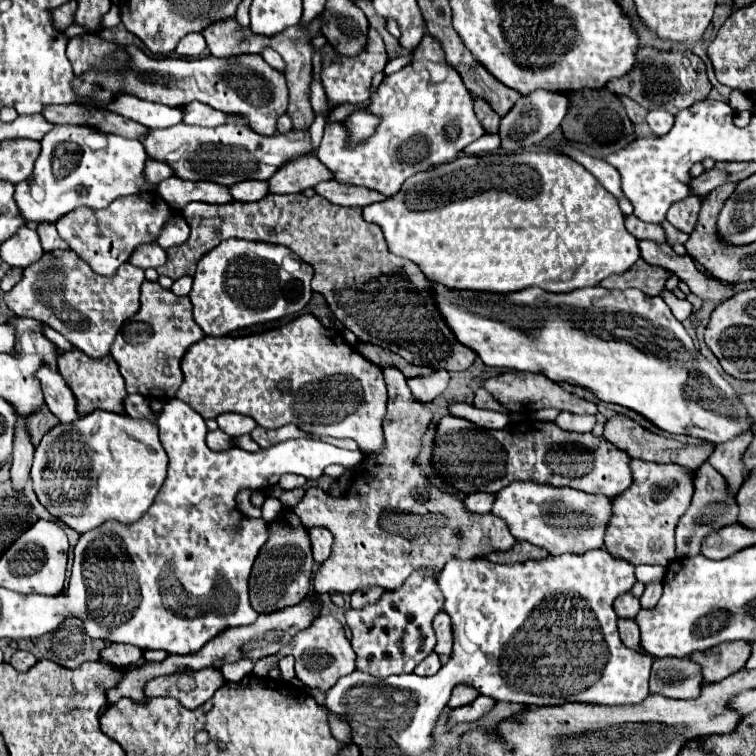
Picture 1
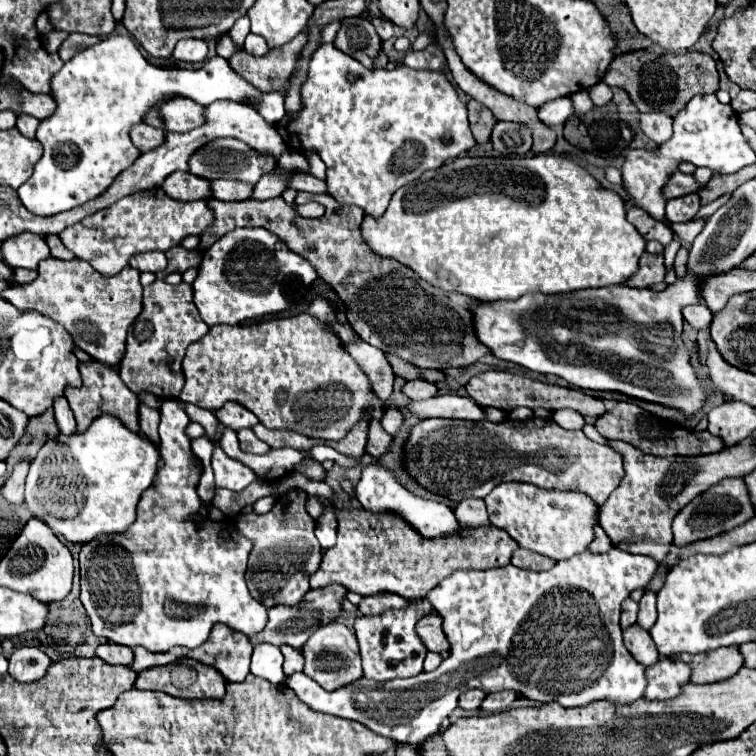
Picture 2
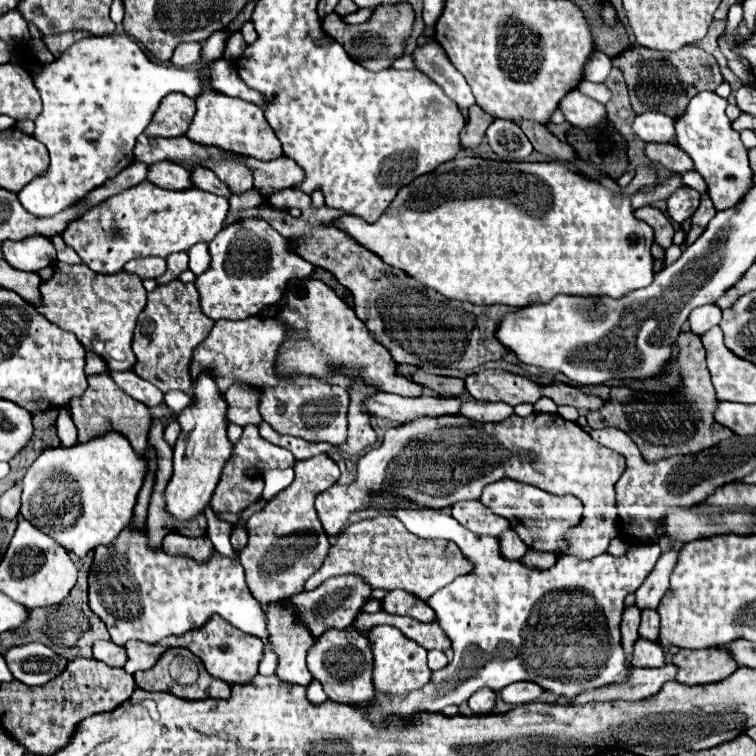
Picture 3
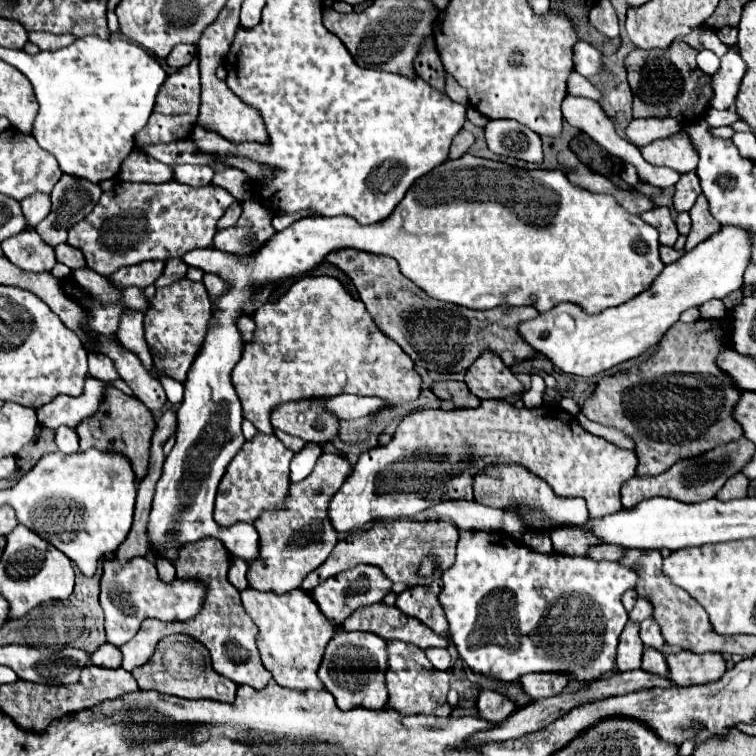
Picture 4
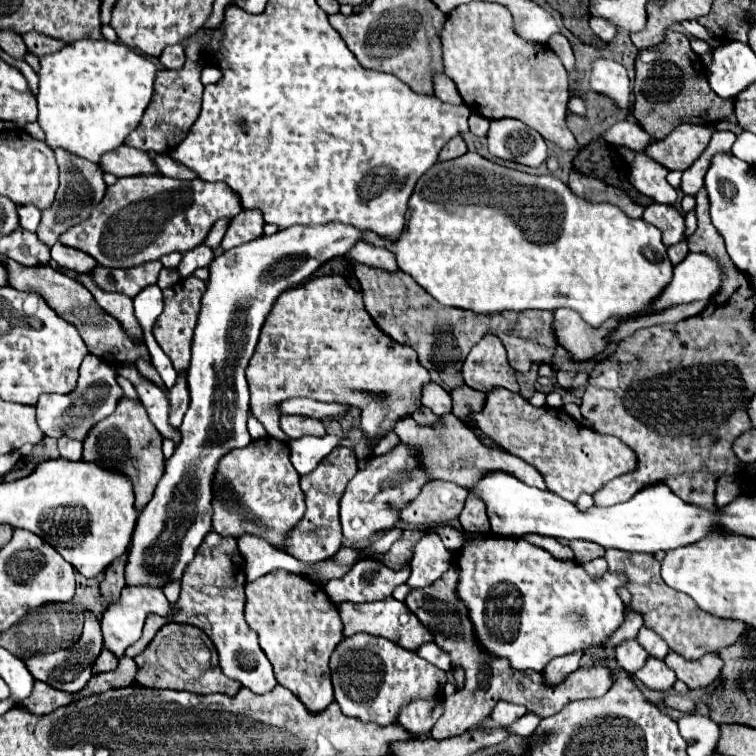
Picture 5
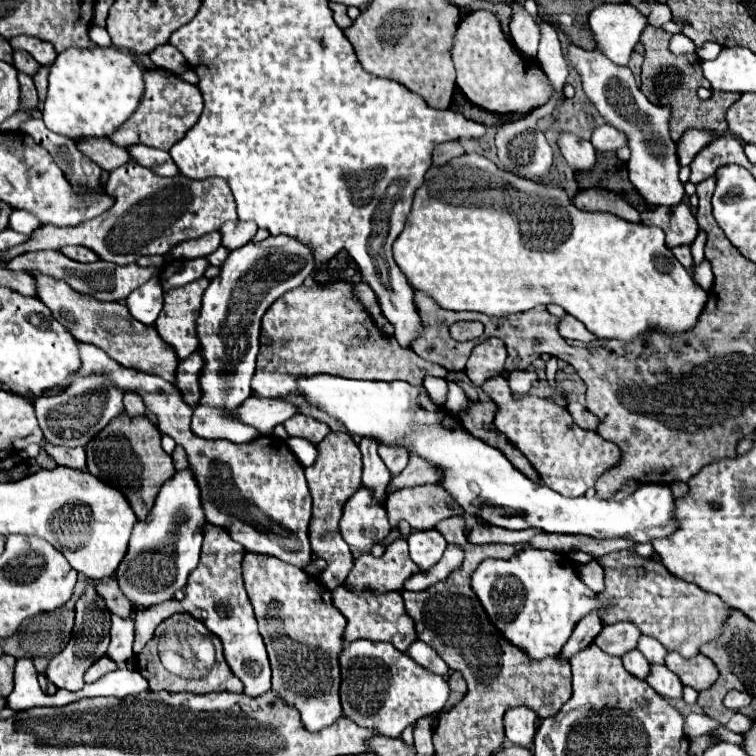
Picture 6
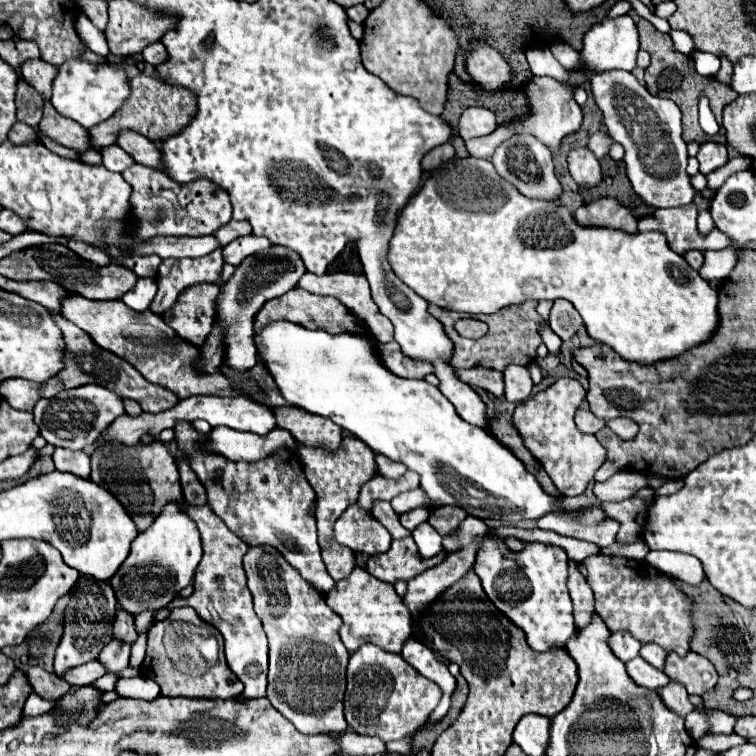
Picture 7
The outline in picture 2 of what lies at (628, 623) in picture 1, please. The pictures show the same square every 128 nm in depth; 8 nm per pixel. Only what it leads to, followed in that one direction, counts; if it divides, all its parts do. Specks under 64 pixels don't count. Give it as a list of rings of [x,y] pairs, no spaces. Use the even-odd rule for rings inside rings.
[[[632,624],[632,626],[624,628],[624,646],[644,666],[654,664],[660,658],[656,646],[652,644],[650,634],[644,628],[640,628],[638,624]]]

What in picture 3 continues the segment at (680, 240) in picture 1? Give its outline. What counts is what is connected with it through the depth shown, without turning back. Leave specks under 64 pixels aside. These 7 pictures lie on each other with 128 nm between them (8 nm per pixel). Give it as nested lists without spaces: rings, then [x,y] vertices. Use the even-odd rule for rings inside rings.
[[[702,194],[700,206],[698,206],[698,210],[696,210],[694,216],[692,216],[692,228],[690,228],[688,238],[686,238],[686,244],[688,244],[688,246],[706,230],[706,224],[714,218],[714,214],[716,214],[716,208],[714,208],[710,196],[708,196],[708,194]]]

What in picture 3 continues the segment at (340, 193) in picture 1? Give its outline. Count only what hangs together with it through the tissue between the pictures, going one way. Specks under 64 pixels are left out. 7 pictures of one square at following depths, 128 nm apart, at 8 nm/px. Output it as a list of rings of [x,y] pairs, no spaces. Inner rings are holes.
[[[242,156],[242,160],[254,172],[254,186],[258,190],[266,190],[266,194],[268,190],[278,192],[282,188],[294,188],[304,178],[304,170],[292,158],[286,156],[280,156],[272,162],[262,162],[248,156]]]

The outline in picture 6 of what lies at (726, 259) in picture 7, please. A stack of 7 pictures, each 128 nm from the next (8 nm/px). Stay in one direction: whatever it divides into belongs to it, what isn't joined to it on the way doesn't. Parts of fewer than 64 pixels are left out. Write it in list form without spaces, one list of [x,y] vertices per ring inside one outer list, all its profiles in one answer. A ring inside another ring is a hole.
[[[704,259],[700,265],[696,266],[693,277],[704,290],[709,291],[714,282],[714,274],[711,270],[710,262]]]

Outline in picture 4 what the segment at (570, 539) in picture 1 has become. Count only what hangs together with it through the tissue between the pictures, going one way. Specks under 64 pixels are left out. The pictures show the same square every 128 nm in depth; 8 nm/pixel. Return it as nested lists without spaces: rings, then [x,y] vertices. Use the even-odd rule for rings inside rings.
[[[518,464],[508,466],[488,466],[482,474],[474,478],[474,498],[476,502],[490,506],[490,508],[520,508],[524,512],[524,522],[532,532],[546,532],[548,530],[548,516],[556,520],[556,524],[584,524],[588,520],[586,502],[580,498],[560,498],[552,492],[552,488],[538,476],[532,476]]]

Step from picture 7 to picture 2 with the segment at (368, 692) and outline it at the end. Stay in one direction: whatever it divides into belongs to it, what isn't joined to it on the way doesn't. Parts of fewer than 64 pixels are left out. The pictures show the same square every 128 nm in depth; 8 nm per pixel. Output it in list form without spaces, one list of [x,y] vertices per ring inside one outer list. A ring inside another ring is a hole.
[[[332,622],[326,626],[320,626],[304,644],[300,650],[304,656],[304,674],[312,680],[316,680],[326,690],[336,690],[344,684],[350,684],[358,678],[362,678],[362,666],[360,666],[360,652],[356,636],[342,624]]]

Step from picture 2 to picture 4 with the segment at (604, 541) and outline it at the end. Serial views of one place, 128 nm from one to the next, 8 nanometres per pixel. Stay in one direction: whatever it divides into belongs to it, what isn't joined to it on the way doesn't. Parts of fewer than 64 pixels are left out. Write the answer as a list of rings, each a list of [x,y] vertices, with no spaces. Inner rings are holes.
[[[484,400],[478,408],[474,410],[418,410],[418,412],[412,412],[408,416],[404,416],[404,420],[398,424],[392,440],[386,444],[386,446],[376,446],[376,448],[370,448],[366,452],[360,454],[356,466],[354,466],[354,472],[346,478],[346,482],[340,486],[340,490],[334,494],[330,506],[328,506],[328,518],[332,522],[332,526],[336,528],[336,532],[350,532],[354,528],[364,528],[368,522],[372,520],[380,520],[380,518],[402,518],[402,516],[414,516],[426,508],[430,508],[434,502],[440,502],[440,500],[474,500],[473,480],[476,476],[476,472],[482,472],[486,466],[490,464],[520,464],[524,466],[528,472],[536,474],[536,476],[542,476],[544,482],[548,482],[552,486],[552,490],[558,494],[558,496],[580,496],[586,500],[589,510],[589,519],[594,520],[598,516],[608,516],[612,512],[618,512],[622,508],[620,504],[620,486],[622,482],[626,482],[630,476],[636,474],[636,466],[638,466],[638,458],[632,450],[622,450],[614,444],[610,444],[608,440],[600,440],[598,436],[592,436],[590,432],[586,432],[576,416],[568,414],[566,410],[562,410],[560,406],[538,406],[534,410],[528,410],[528,408],[514,408],[512,404],[508,402],[502,402],[502,400]],[[579,526],[575,528],[557,528],[550,532],[554,552],[566,556],[586,556],[592,546],[598,546],[600,540],[592,540],[588,532]]]

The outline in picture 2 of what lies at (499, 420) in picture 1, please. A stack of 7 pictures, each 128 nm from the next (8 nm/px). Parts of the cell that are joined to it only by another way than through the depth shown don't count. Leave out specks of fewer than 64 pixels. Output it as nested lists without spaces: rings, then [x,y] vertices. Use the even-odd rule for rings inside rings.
[[[440,394],[430,400],[412,402],[410,412],[420,418],[462,418],[462,420],[486,420],[484,408],[480,408],[474,400],[458,396],[458,394]]]

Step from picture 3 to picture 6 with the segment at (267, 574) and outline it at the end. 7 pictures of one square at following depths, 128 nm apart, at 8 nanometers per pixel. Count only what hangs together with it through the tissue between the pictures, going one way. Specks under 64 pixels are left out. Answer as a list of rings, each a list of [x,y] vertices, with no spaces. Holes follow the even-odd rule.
[[[330,432],[320,444],[318,444],[318,458],[312,466],[306,468],[306,482],[312,494],[312,518],[310,518],[310,526],[308,526],[308,534],[310,534],[310,542],[312,542],[312,554],[318,558],[324,558],[330,562],[330,572],[336,566],[344,566],[344,576],[324,576],[324,584],[334,590],[336,586],[340,586],[352,564],[352,552],[348,548],[348,544],[342,540],[340,530],[338,530],[338,520],[342,516],[342,506],[348,500],[348,496],[352,496],[356,492],[356,488],[360,488],[360,476],[362,476],[362,456],[360,450],[356,446],[356,442],[352,440],[352,436],[348,432]]]

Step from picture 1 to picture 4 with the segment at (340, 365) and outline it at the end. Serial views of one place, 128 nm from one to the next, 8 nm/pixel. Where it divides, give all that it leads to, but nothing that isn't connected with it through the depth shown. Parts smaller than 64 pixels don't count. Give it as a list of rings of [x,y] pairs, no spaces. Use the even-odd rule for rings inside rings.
[[[242,316],[242,320],[238,322],[238,328],[240,328],[240,334],[242,334],[242,340],[244,344],[252,342],[254,340],[254,330],[256,330],[256,322],[252,316]],[[316,398],[292,400],[276,406],[270,412],[270,422],[274,428],[298,436],[306,442],[332,442],[338,436],[340,424],[332,412],[322,408],[322,402]]]

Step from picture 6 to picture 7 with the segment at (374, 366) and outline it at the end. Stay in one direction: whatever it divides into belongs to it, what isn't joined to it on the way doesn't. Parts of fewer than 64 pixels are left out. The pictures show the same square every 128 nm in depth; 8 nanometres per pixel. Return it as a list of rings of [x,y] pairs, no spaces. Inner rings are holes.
[[[294,288],[280,298],[268,300],[264,304],[264,308],[258,312],[254,328],[260,332],[260,328],[264,328],[264,324],[268,324],[272,320],[292,320],[294,324],[300,324],[304,328],[312,328],[312,330],[324,328],[326,332],[332,332],[332,334],[336,334],[336,332],[356,332],[356,334],[362,334],[362,336],[370,336],[364,322],[360,322],[360,318],[352,316],[348,312],[348,308],[344,304],[340,304],[340,300],[336,300],[332,296],[316,296],[316,294],[310,294],[310,292],[304,292],[302,288]],[[374,340],[374,344],[376,344],[376,350],[378,350],[378,356],[380,356],[382,364],[392,374],[396,374],[400,378],[424,378],[426,374],[434,372],[432,364],[428,364],[426,360],[412,360],[412,358],[404,356],[396,342],[382,344],[382,342]]]

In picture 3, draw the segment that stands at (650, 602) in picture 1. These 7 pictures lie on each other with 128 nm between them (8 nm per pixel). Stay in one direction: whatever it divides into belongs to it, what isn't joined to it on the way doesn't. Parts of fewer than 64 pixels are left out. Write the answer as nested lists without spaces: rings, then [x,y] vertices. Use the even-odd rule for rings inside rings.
[[[646,608],[642,612],[642,622],[640,622],[640,628],[638,628],[638,634],[646,640],[652,640],[656,642],[658,640],[658,626],[660,626],[660,616],[656,610],[652,608]]]

